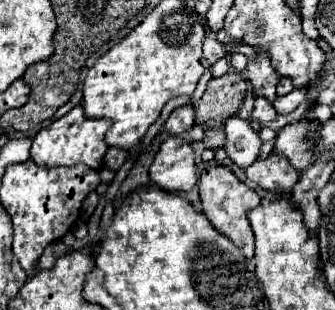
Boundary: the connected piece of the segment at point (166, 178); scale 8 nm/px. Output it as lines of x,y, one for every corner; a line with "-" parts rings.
168,136
150,166
150,180
168,192
190,192
198,180
190,142

